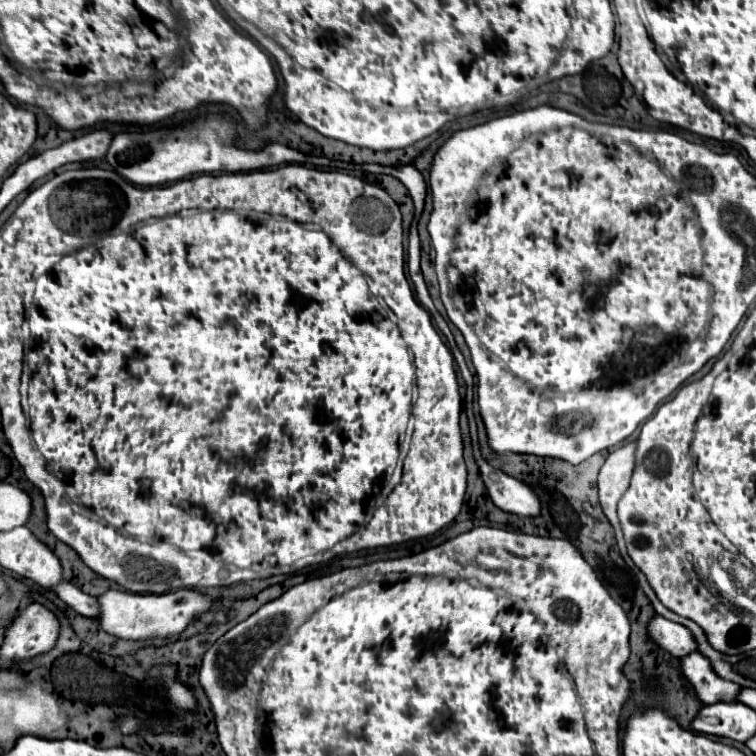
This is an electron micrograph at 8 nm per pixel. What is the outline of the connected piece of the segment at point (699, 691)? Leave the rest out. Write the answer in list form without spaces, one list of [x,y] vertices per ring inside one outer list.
[[[694,651],[682,659],[682,671],[688,677],[688,681],[694,685],[696,695],[704,705],[712,705],[718,701],[724,703],[738,701],[738,693],[742,691],[742,685],[718,677],[708,657],[704,657],[700,651]]]

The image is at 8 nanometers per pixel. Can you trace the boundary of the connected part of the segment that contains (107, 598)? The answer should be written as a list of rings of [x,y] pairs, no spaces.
[[[178,589],[164,595],[138,595],[126,591],[106,591],[98,597],[102,605],[102,617],[98,617],[102,629],[118,639],[148,641],[148,639],[170,639],[182,633],[190,619],[206,613],[212,607],[212,599],[194,589]]]

